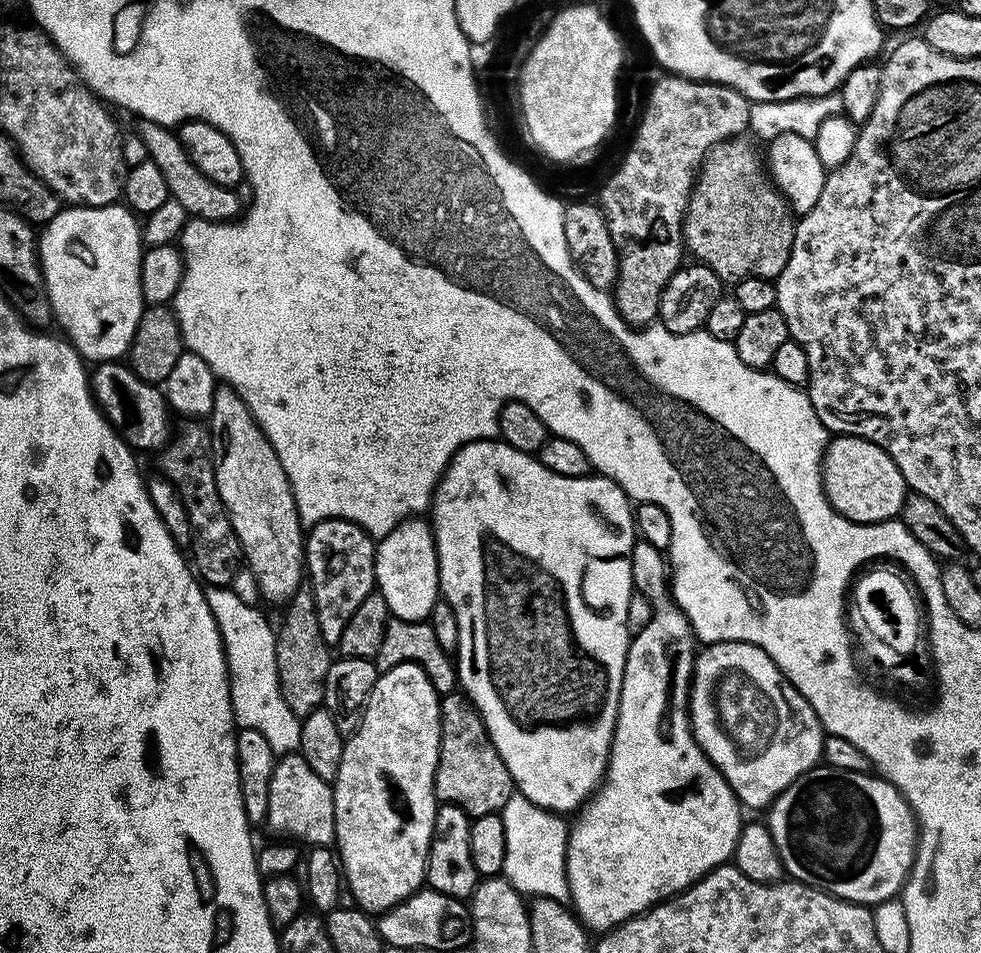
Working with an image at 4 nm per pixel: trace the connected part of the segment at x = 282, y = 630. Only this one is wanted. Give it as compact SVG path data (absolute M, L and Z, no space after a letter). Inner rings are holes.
M302 582L284 608L284 618L276 630L275 661L278 662L279 686L282 690L286 704L291 712L298 717L305 717L314 710L319 709L324 701L324 686L326 673L332 661L330 646L322 638L318 627L318 616L314 605L313 588L311 584Z

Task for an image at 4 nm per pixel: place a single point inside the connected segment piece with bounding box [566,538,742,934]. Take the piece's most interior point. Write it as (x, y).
(663, 816)

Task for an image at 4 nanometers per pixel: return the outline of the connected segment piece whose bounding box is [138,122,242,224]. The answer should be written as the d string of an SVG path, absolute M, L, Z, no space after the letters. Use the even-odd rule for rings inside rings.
M147 122L139 125L138 135L145 143L148 151L148 159L162 170L162 175L166 177L168 195L174 202L182 206L185 214L192 220L205 220L215 224L231 222L241 215L240 200L235 195L233 189L223 188L221 184L215 184L190 158L188 151L182 146L179 135L173 129L163 128L160 124L149 124Z

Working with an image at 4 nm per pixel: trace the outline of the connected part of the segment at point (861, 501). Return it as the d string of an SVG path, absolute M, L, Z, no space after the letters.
M836 434L829 439L828 446L822 453L822 479L824 493L832 503L834 511L855 524L881 524L884 520L897 519L904 505L906 485L898 466L894 466L890 454L886 454L878 446L874 446L874 442L863 440L860 436Z

